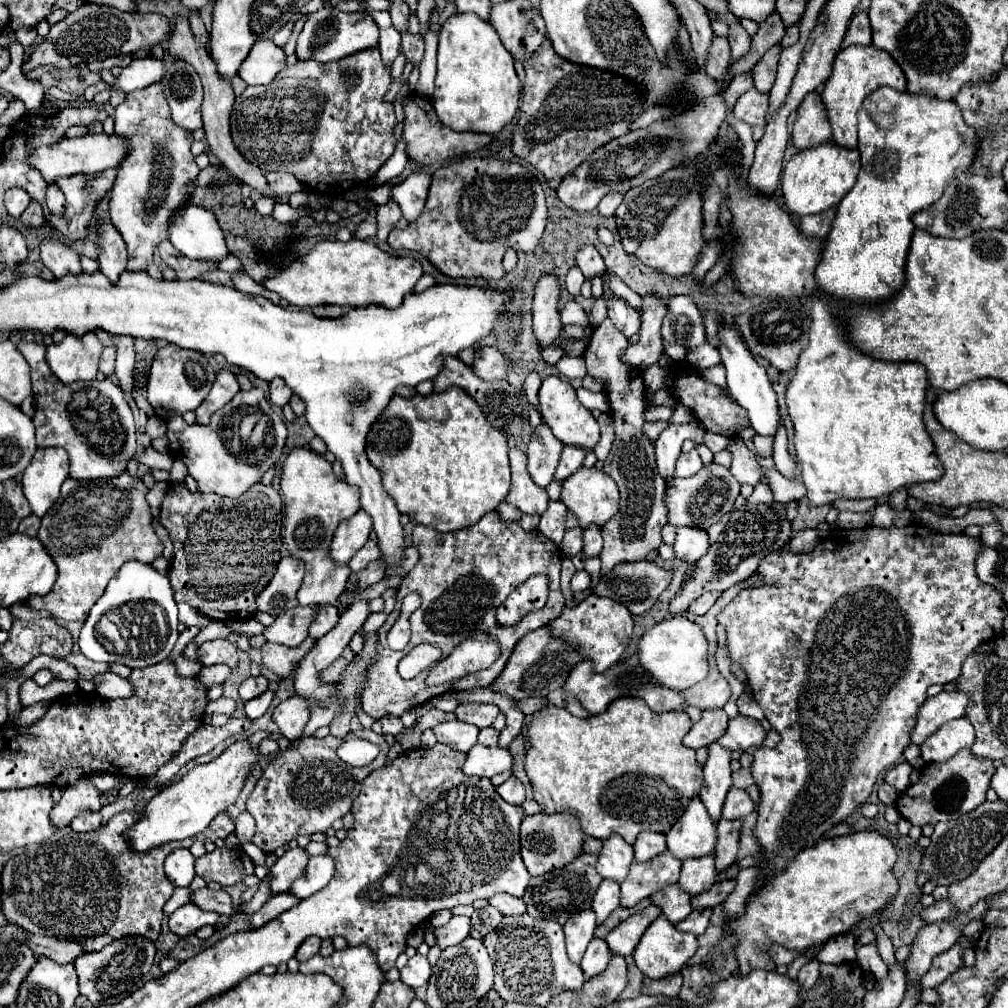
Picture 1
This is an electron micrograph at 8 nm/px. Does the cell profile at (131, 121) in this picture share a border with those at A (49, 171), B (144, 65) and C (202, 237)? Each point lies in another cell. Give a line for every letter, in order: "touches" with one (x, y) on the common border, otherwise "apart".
A: touches (127, 144)
B: touches (143, 88)
C: touches (172, 216)

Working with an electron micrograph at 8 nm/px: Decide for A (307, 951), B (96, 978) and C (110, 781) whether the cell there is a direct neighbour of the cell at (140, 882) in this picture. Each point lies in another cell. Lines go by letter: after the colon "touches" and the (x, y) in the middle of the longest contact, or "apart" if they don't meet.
A: apart
B: touches (119, 939)
C: apart

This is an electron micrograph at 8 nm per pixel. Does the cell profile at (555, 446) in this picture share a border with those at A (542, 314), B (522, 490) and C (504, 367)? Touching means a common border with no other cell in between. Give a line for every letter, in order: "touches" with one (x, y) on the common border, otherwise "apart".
A: apart
B: touches (529, 473)
C: apart

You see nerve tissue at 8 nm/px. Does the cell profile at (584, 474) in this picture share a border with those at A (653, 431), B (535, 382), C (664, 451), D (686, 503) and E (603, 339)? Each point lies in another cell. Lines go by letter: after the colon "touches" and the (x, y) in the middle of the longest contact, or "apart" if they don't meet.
A: apart
B: apart
C: apart
D: apart
E: touches (617, 490)

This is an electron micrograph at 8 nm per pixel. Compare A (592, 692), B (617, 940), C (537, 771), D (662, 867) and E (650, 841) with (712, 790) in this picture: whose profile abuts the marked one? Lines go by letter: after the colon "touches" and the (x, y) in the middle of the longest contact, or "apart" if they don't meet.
A: apart
B: apart
C: touches (702, 780)
D: apart
E: apart

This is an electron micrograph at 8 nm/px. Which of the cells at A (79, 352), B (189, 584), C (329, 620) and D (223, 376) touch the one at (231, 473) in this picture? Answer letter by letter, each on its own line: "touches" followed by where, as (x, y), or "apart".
A: apart
B: touches (226, 496)
C: apart
D: touches (216, 410)

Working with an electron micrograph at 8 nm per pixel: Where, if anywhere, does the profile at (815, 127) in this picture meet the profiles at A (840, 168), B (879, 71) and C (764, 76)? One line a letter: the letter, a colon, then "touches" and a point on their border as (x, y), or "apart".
A: touches (814, 147)
B: touches (827, 116)
C: apart

